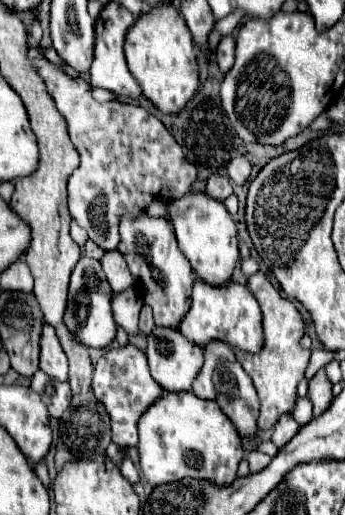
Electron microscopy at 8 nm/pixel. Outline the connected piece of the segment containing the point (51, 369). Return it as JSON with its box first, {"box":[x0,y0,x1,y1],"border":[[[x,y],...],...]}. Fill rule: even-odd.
{"box":[40,322,68,380],"border":[[[48,322],[42,324],[42,334],[40,334],[40,370],[58,380],[68,378],[68,358],[62,350],[54,326],[50,326]]]}

